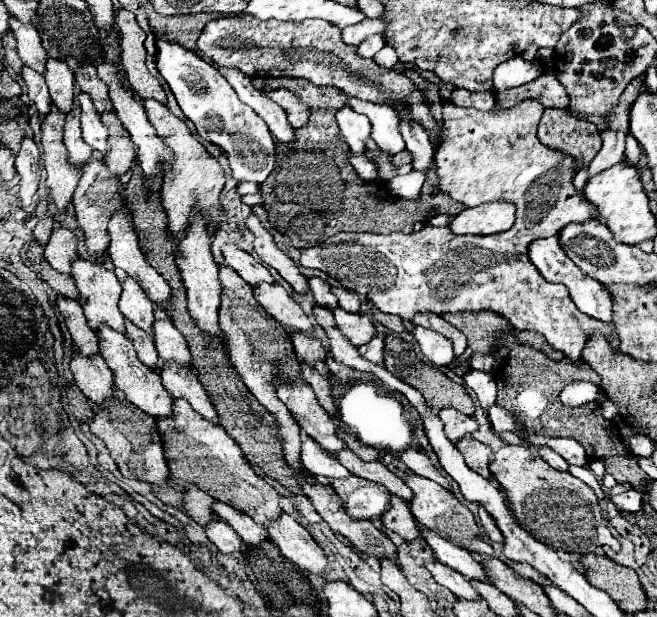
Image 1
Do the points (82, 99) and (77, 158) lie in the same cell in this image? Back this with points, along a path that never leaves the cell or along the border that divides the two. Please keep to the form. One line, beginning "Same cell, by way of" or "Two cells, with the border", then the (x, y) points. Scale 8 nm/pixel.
Two cells, with the border (75, 103), (78, 104), (81, 110), (80, 126), (83, 139), (85, 143), (93, 147), (95, 153)

